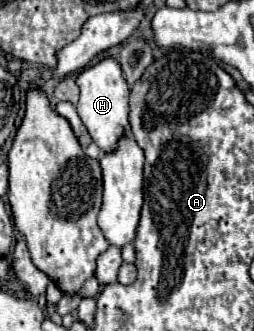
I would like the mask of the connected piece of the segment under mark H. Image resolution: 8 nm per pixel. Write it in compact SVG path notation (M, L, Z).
M105 57L99 63L95 63L93 67L83 69L77 75L77 85L81 89L81 97L77 103L77 113L81 117L81 121L85 123L89 135L93 137L93 141L101 147L101 151L113 151L117 139L129 129L129 85L123 77L121 65L115 57Z

